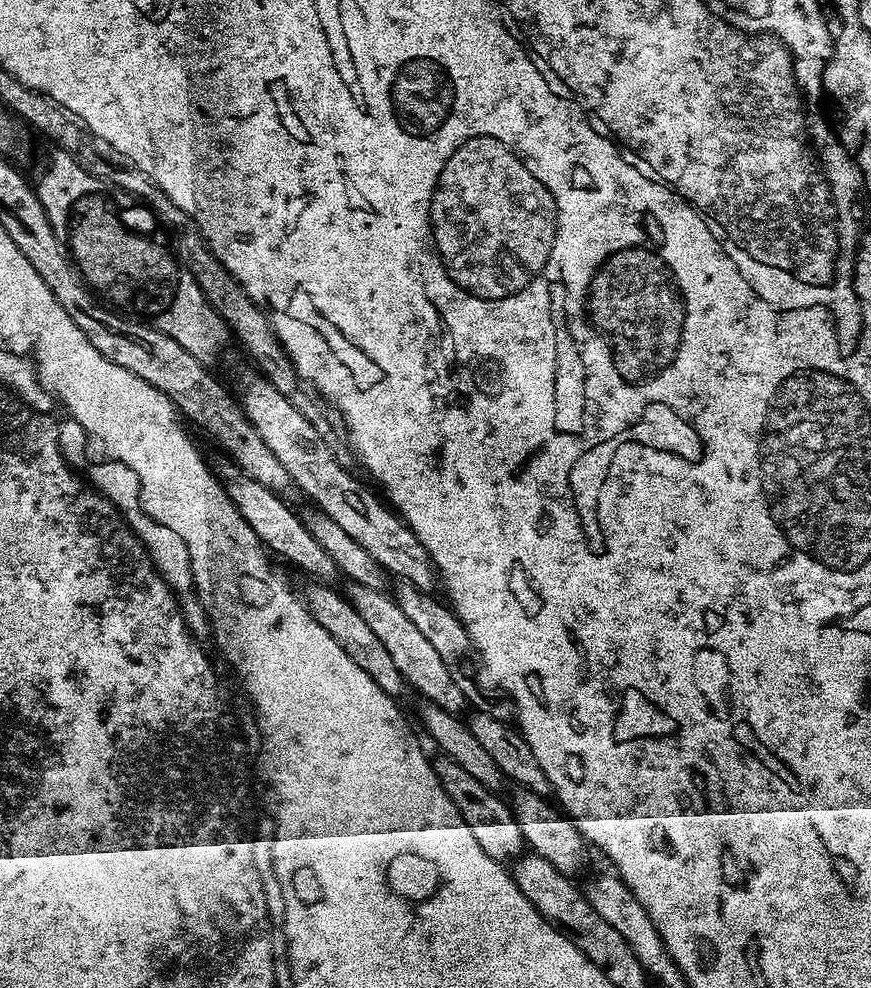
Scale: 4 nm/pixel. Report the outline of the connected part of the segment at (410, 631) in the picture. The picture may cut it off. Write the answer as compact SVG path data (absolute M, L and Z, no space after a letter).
M361 584L351 585L350 599L354 610L362 614L362 619L370 625L372 633L382 641L382 646L390 653L390 658L394 661L394 666L398 666L405 683L422 694L422 698L442 707L452 714L462 712L462 708L467 705L467 700L450 678L449 670L443 665L439 653L435 652L435 647L427 641L423 633L420 633L418 626L415 626L402 608L398 606L396 599L387 591L379 588L367 588Z

